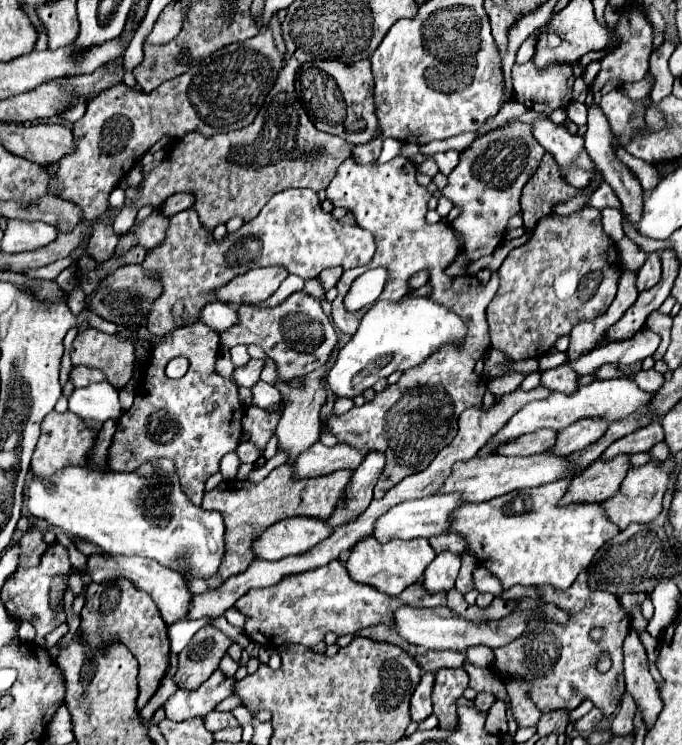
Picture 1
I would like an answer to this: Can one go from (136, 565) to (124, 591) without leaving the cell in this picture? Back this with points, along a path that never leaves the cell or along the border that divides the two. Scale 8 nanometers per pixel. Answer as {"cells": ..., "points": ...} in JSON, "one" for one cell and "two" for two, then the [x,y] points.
{"cells":"two","points":[[93,581],[102,582],[104,579],[116,579],[116,577],[128,578],[139,590],[144,590],[153,597],[163,615],[164,621],[168,625]]}

